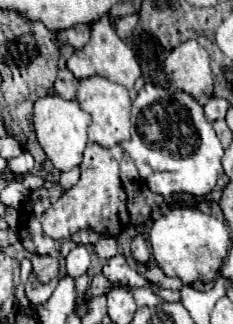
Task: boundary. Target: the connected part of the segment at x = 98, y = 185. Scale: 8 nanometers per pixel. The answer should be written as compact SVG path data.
M88 143L84 151L84 161L80 163L80 181L68 189L54 205L50 205L42 215L42 229L52 239L70 239L80 229L92 229L98 235L118 237L128 225L130 215L126 211L126 193L118 175L118 165L124 155L120 145L104 149L96 143Z

